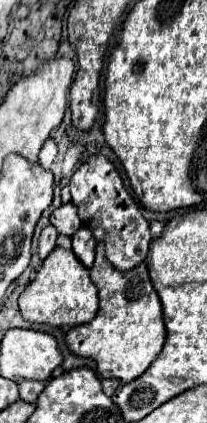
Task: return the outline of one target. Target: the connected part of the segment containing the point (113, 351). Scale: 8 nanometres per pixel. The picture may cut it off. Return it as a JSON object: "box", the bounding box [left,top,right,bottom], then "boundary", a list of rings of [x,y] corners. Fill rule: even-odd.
{"box":[67,242,165,384],"boundary":[[[97,242],[91,280],[99,290],[99,312],[91,322],[67,332],[67,346],[77,356],[93,358],[101,378],[119,378],[121,384],[127,384],[139,378],[163,348],[165,322],[159,296],[149,280],[145,262],[121,272],[107,260],[103,242]]]}

